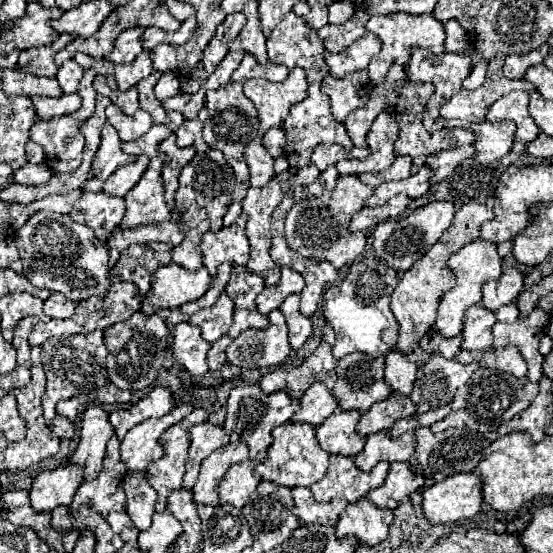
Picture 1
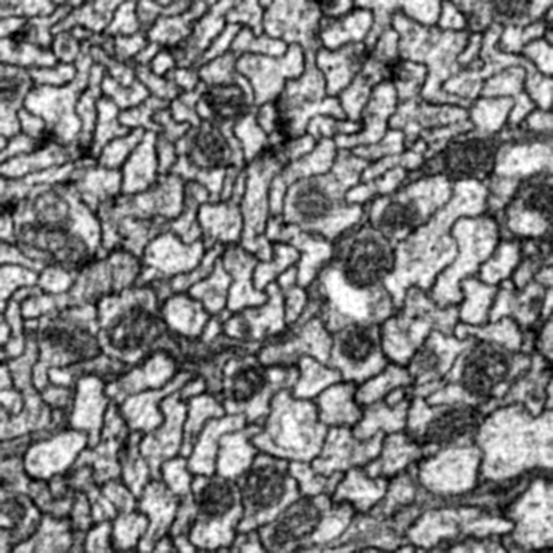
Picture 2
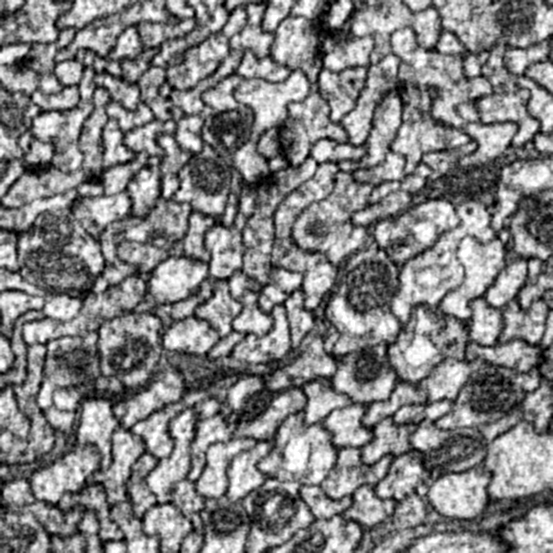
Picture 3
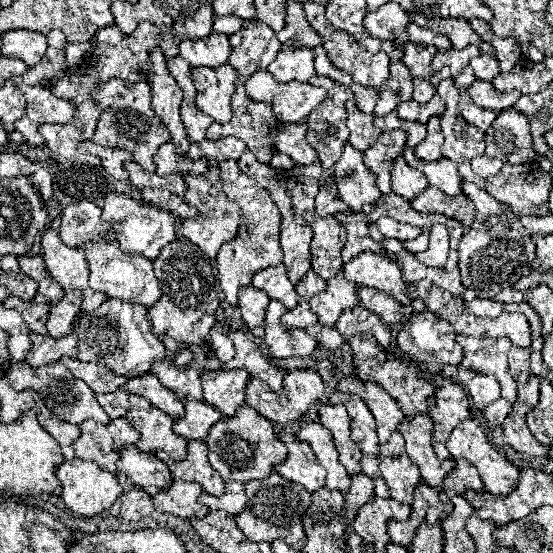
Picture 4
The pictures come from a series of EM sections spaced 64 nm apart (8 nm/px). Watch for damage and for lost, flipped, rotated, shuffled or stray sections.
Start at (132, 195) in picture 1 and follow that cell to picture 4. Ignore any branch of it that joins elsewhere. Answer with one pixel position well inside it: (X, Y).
(406, 183)

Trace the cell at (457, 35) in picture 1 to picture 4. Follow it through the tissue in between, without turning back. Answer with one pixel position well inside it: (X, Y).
(111, 35)

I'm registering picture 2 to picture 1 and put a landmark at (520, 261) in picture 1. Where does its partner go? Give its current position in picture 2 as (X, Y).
(515, 237)

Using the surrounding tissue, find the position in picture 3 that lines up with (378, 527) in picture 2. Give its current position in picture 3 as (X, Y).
(385, 552)

